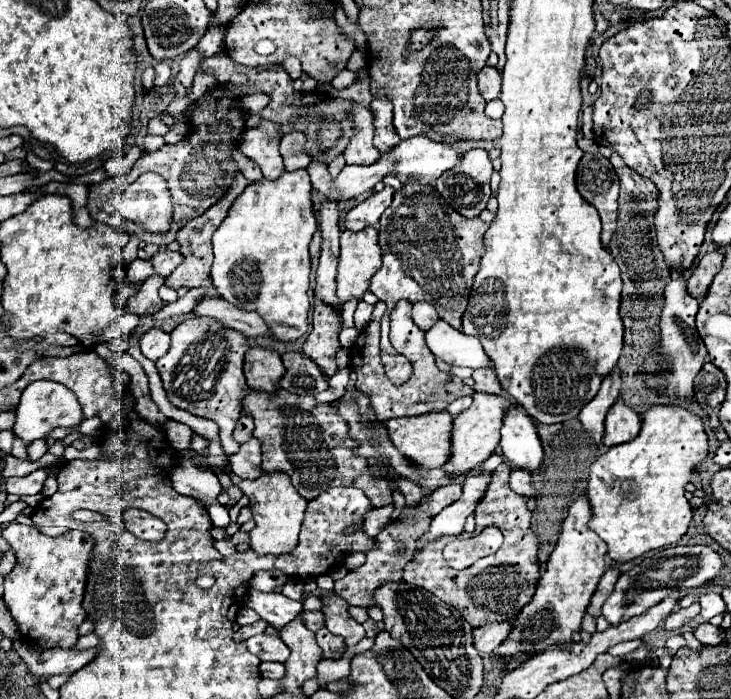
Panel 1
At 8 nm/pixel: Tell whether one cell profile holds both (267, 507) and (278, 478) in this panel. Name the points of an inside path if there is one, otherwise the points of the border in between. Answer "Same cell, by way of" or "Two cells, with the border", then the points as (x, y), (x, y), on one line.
Same cell, by way of (281, 504)

